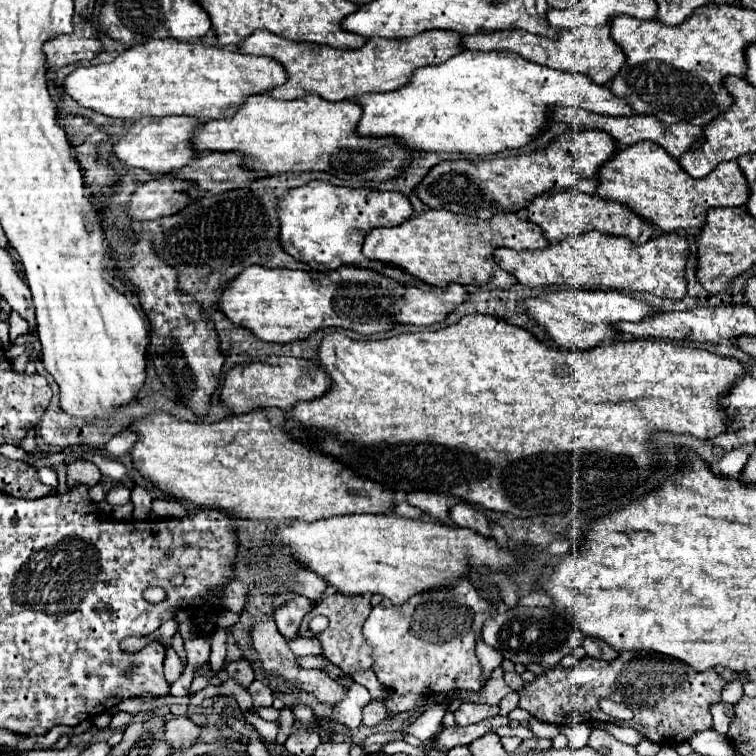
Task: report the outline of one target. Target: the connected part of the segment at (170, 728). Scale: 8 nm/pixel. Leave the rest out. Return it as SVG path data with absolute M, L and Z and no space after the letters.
M176 716L170 722L166 722L166 738L172 742L174 750L180 746L190 746L196 742L198 726L188 716Z

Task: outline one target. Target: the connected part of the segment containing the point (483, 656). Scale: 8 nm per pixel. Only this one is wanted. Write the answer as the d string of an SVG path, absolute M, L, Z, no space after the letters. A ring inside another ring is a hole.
M482 640L476 642L476 654L480 658L480 664L484 666L484 680L488 680L492 670L502 664L502 656L500 656L500 652L496 652L490 646L486 646Z

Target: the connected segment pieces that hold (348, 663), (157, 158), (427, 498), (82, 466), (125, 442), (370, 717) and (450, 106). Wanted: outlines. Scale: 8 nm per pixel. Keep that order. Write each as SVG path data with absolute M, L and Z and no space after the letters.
M332 594L328 598L324 598L322 602L316 602L316 606L302 618L302 624L300 624L300 636L312 636L310 628L308 628L308 622L318 616L318 614L324 614L330 618L330 626L318 634L318 640L322 644L322 656L332 662L334 666L338 666L344 674L352 676L360 670L368 670L370 668L370 662L372 662L372 656L368 650L368 644L364 642L364 636L362 636L362 624L364 620L370 616L372 612L372 606L370 606L370 600L366 596L342 596L342 594Z
M166 116L166 118L142 118L138 122L128 122L124 126L124 134L120 140L110 148L110 154L116 156L120 162L132 168L142 168L154 174L162 174L168 170L176 170L186 166L196 150L190 146L192 130L198 126L200 120L188 116Z
M416 492L416 494L408 494L408 502L418 506L426 516L430 516L432 520L440 520L440 522L448 522L448 504L446 504L446 496L444 494L428 494L428 492Z
M72 460L68 462L68 486L96 486L102 482L102 472L88 460Z
M122 430L120 434L116 434L116 436L104 446L104 452L106 452L108 458L120 460L120 458L132 448L134 442L136 442L136 434L130 432L130 430Z
M372 700L372 702L368 702L368 704L364 706L362 724L364 724L364 726L376 726L376 724L380 724L380 722L386 720L386 718L396 718L396 716L398 716L398 714L388 712L384 700Z
M464 50L442 64L418 68L410 82L394 92L360 94L354 98L362 106L362 118L356 132L364 138L396 138L404 148L416 152L466 152L466 154L496 154L508 148L520 148L528 144L538 130L546 124L554 106L576 106L596 114L608 116L632 116L632 108L620 98L612 96L608 86L590 82L584 74L560 72L542 64L524 60L514 52L472 52Z

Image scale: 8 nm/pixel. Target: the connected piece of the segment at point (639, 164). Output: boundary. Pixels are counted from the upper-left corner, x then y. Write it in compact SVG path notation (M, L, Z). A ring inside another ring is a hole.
M652 140L616 150L614 156L602 164L598 182L596 194L600 198L630 206L636 214L658 226L662 232L672 232L678 228L702 228L708 208L742 206L748 198L748 186L734 160L720 162L704 178L692 178L684 174L680 164Z

